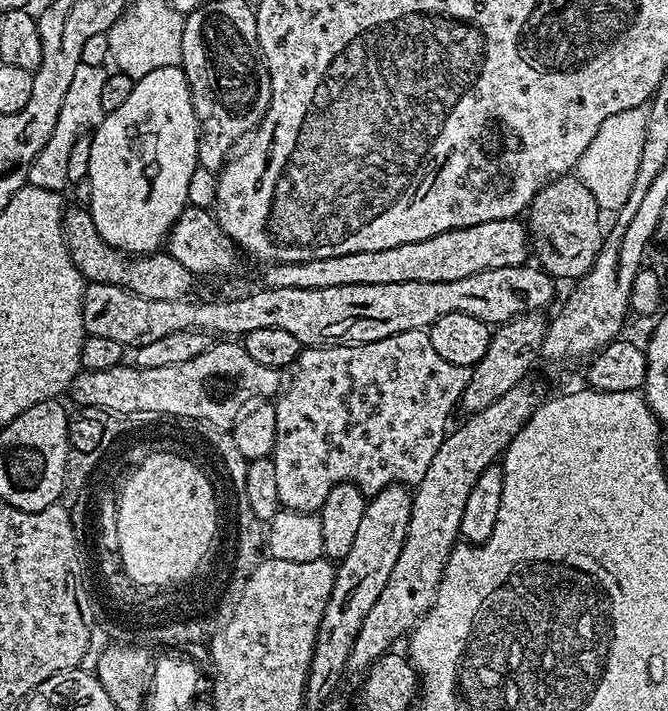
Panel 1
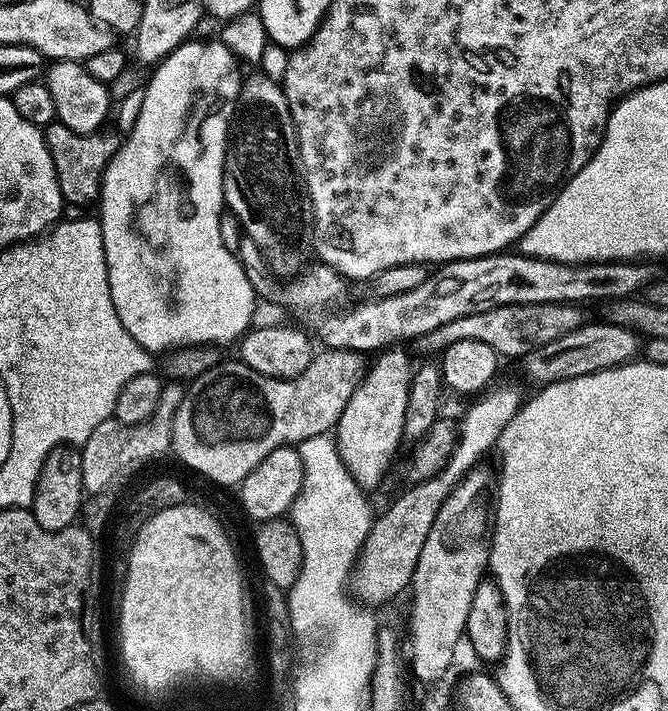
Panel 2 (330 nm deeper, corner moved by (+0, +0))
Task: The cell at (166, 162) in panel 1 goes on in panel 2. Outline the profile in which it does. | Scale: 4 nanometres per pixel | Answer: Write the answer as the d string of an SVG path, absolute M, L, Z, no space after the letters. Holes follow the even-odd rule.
M189 38L177 46L168 56L155 65L156 73L152 76L148 88L143 89L144 101L142 110L134 122L131 132L123 137L120 149L106 166L104 180L100 183L100 198L98 201L98 219L102 230L102 242L106 254L106 270L110 282L110 298L114 298L114 310L118 318L122 318L122 326L141 344L147 352L153 354L171 353L173 350L183 350L197 346L221 346L239 341L245 332L249 331L252 315L258 303L257 296L250 286L250 281L243 272L237 253L222 242L220 217L225 211L224 203L224 155L228 149L228 137L232 123L232 113L238 107L240 85L242 83L242 65L219 38L212 40L196 40Z

